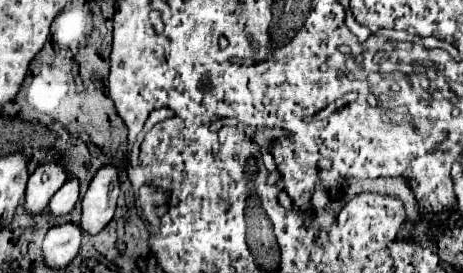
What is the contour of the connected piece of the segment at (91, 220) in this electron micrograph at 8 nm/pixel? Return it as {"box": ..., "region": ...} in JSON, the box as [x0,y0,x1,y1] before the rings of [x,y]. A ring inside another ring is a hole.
{"box":[81,166,119,234],"region":[[[103,166],[93,176],[89,190],[83,198],[83,216],[81,230],[83,234],[101,232],[113,218],[119,196],[119,176],[115,166]]]}

